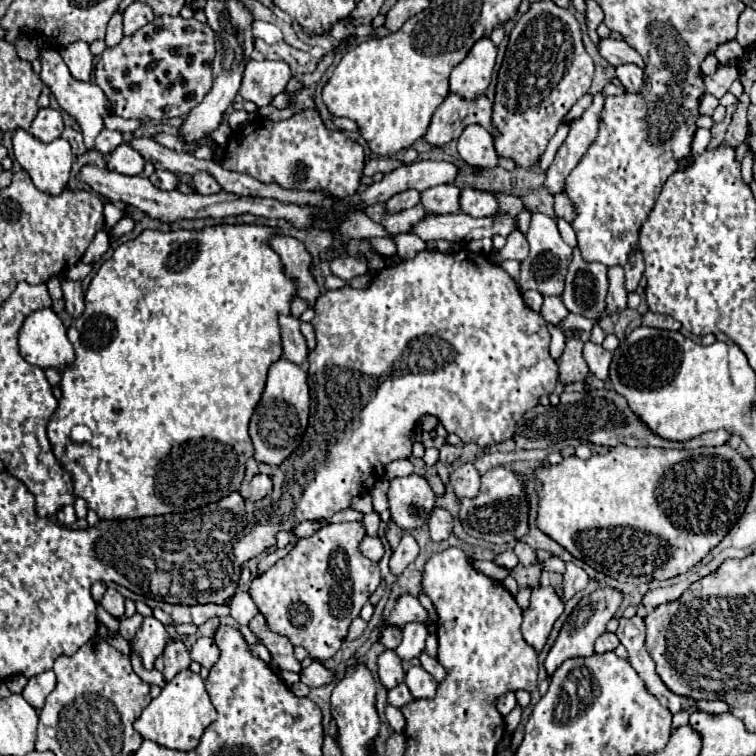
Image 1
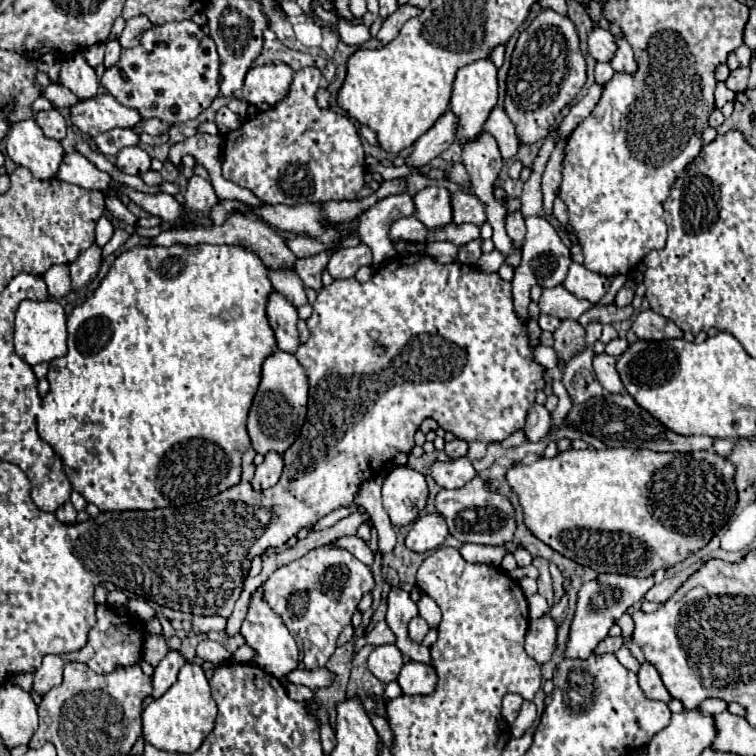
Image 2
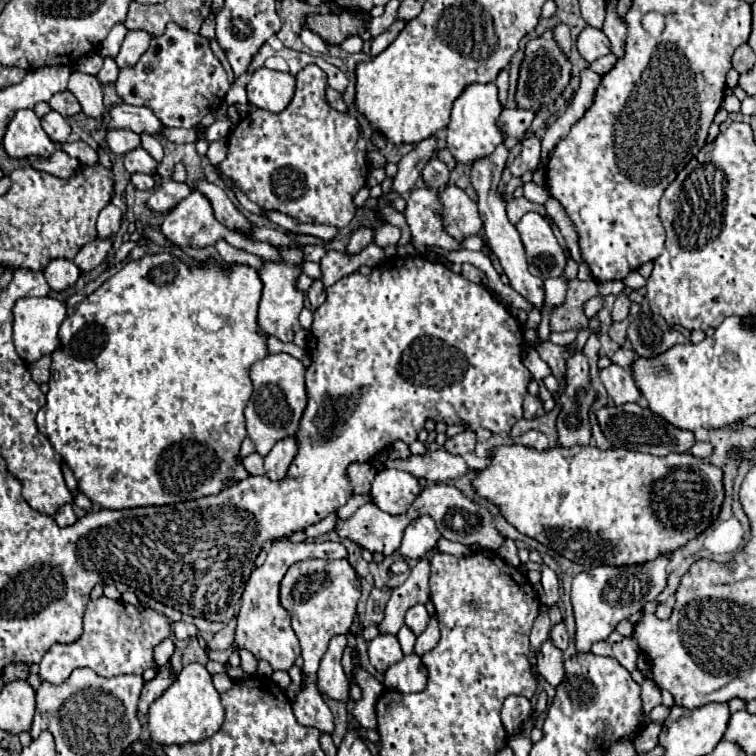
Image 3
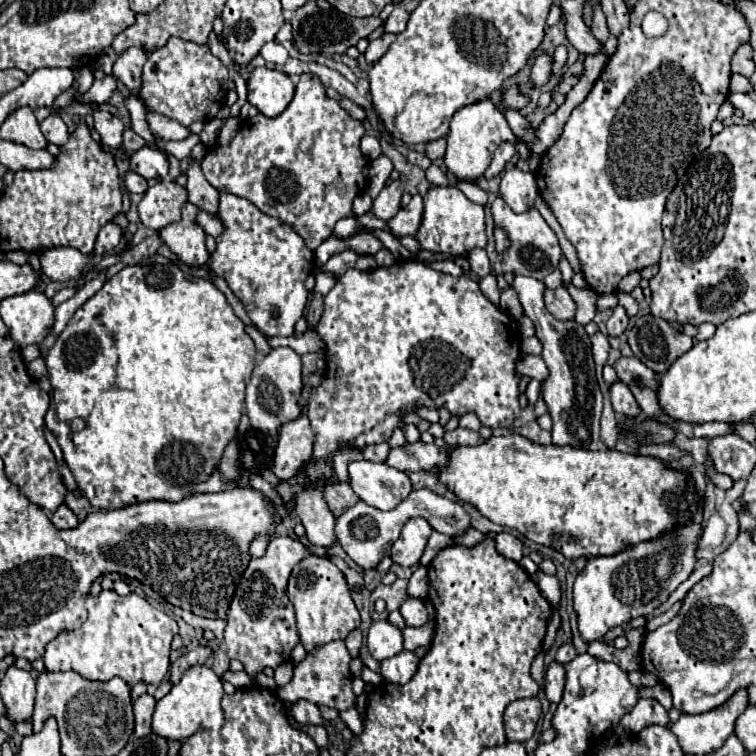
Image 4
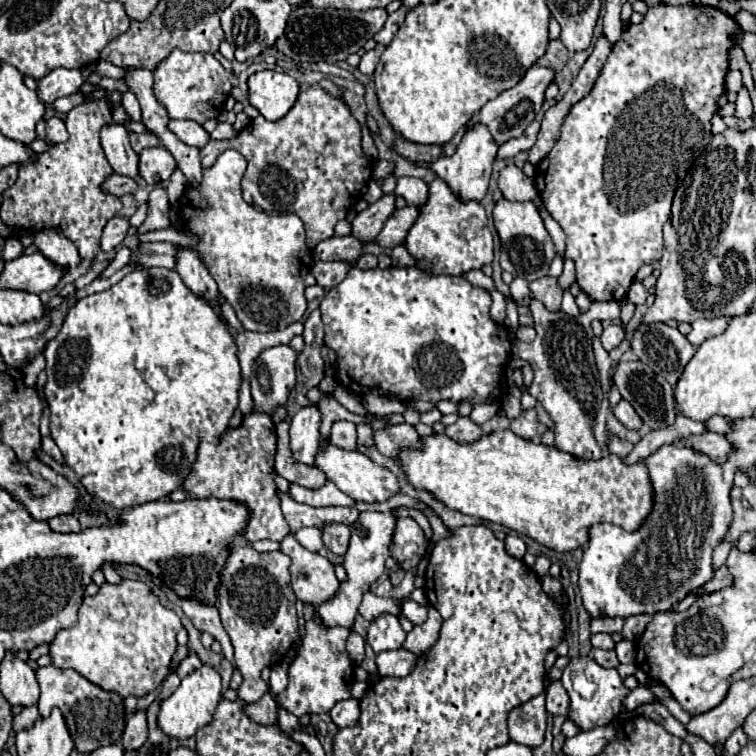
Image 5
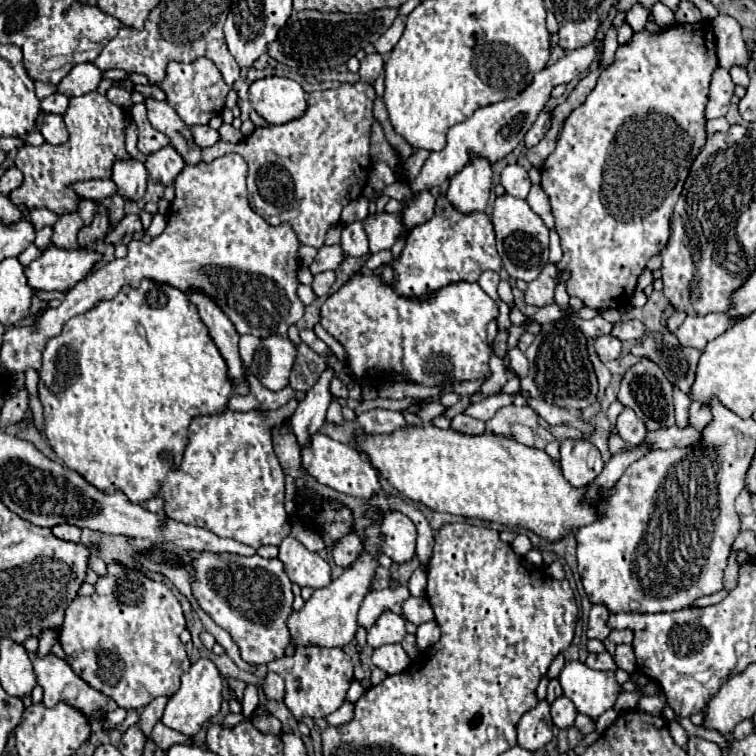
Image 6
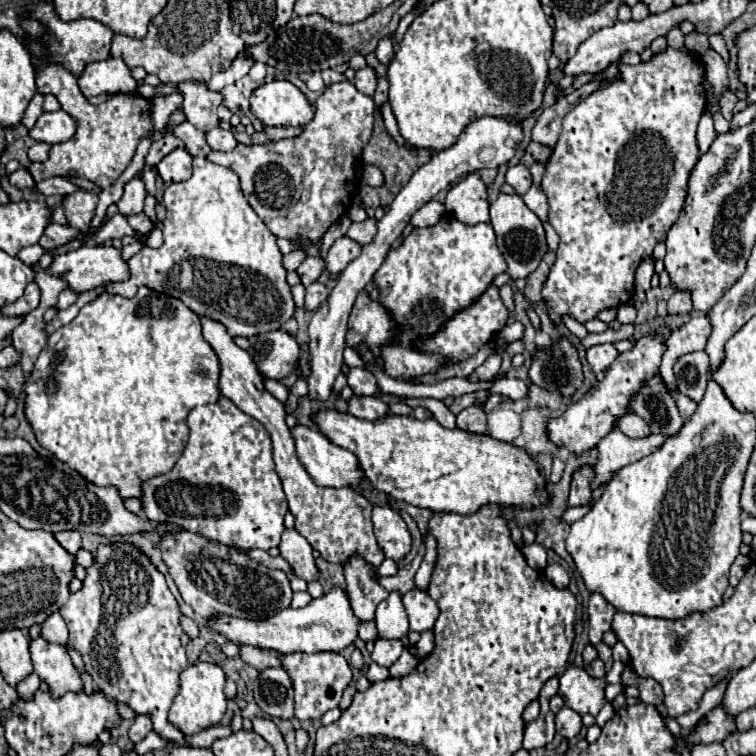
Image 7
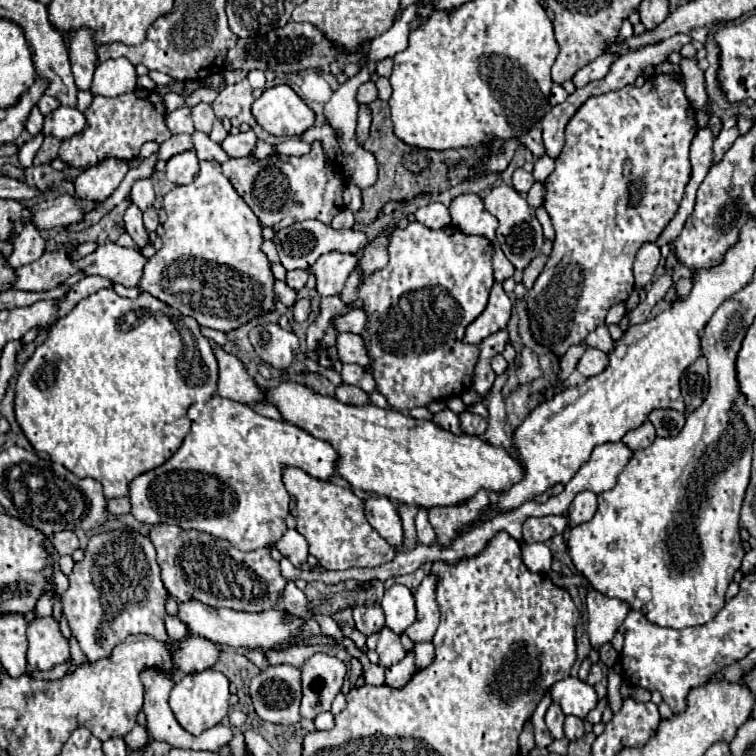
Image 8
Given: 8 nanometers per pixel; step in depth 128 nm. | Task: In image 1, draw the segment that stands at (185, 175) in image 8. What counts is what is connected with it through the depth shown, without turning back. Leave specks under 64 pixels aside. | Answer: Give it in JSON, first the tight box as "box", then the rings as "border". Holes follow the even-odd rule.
{"box":[106,144,144,176],"border":[[[120,144],[118,148],[114,148],[108,156],[108,162],[106,162],[106,168],[108,170],[116,170],[118,174],[126,174],[126,176],[136,176],[136,174],[142,174],[142,168],[144,168],[144,158],[128,148],[128,144]]]}

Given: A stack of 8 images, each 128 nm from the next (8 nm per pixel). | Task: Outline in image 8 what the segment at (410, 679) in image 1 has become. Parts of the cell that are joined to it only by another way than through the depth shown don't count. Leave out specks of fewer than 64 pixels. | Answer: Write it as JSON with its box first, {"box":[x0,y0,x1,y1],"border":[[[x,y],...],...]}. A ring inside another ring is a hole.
{"box":[376,628,406,668],"border":[[[388,628],[380,630],[380,640],[378,640],[376,652],[378,652],[380,664],[384,668],[400,662],[406,656],[406,652],[402,648],[402,642],[400,642],[400,636],[394,634],[394,632],[388,632]]]}

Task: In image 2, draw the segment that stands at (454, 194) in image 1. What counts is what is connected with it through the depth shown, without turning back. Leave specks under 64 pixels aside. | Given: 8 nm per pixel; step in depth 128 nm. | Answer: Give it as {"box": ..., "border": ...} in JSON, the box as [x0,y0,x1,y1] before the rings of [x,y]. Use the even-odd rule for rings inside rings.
{"box":[414,186,452,226],"border":[[[428,186],[414,196],[416,218],[428,226],[442,226],[452,222],[452,204],[450,190],[444,186]]]}

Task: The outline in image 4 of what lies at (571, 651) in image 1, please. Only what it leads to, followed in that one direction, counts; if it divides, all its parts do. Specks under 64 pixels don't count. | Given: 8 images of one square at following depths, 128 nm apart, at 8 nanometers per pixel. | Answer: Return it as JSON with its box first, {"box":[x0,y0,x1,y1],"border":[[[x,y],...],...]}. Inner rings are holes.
{"box":[574,522,700,640],"border":[[[692,522],[684,528],[674,528],[656,540],[626,548],[616,556],[588,558],[586,568],[574,580],[574,610],[578,614],[578,630],[582,640],[602,640],[610,628],[622,626],[632,618],[646,616],[660,606],[694,570],[694,538],[698,534],[700,524]]]}

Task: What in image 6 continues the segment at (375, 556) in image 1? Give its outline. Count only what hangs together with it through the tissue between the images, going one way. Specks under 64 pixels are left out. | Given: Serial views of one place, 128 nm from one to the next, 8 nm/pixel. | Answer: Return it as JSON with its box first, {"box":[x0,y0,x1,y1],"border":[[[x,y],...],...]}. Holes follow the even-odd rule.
{"box":[192,552,292,718],"border":[[[202,552],[198,558],[192,560],[194,566],[194,578],[192,578],[192,592],[198,600],[198,604],[210,614],[210,618],[230,632],[234,642],[240,648],[240,656],[248,664],[268,664],[272,660],[278,660],[284,656],[284,648],[290,642],[290,630],[286,626],[288,616],[292,614],[292,582],[288,580],[284,572],[284,564],[278,558],[262,558],[258,554],[254,556],[238,556],[238,554],[210,554]],[[248,684],[244,690],[244,698],[242,698],[242,712],[246,718],[250,718],[250,714],[254,712],[254,708],[258,706],[258,688],[254,684]]]}

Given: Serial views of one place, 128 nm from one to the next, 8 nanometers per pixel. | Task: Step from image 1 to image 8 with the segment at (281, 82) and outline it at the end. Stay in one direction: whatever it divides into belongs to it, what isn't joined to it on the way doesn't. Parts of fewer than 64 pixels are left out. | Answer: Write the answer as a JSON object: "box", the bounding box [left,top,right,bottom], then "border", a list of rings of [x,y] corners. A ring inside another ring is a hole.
{"box":[252,84,314,136],"border":[[[286,84],[266,88],[252,104],[256,122],[274,136],[300,136],[314,126],[314,112]]]}

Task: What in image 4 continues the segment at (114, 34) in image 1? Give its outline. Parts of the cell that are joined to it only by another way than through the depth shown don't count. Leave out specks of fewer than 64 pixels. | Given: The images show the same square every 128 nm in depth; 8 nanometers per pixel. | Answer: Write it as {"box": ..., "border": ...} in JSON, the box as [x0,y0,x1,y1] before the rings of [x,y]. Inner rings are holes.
{"box":[78,74,118,104],"border":[[[104,74],[102,80],[94,80],[92,88],[90,88],[86,94],[82,94],[82,96],[78,98],[78,102],[88,102],[88,100],[92,100],[92,102],[104,104],[104,102],[112,96],[112,92],[116,90],[116,84],[118,84],[118,80],[116,80],[112,74]]]}

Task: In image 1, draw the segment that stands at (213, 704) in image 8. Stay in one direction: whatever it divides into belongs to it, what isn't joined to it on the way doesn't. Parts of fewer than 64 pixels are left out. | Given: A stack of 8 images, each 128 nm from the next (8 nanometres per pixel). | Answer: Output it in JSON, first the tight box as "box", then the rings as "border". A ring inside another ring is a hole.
{"box":[134,670,216,752],"border":[[[184,670],[176,674],[166,686],[162,688],[160,696],[154,698],[140,714],[140,718],[134,722],[136,732],[142,734],[142,738],[152,740],[164,748],[188,752],[196,748],[204,728],[216,720],[216,708],[210,702],[210,696],[204,688],[204,680],[200,674],[194,674],[190,670]]]}

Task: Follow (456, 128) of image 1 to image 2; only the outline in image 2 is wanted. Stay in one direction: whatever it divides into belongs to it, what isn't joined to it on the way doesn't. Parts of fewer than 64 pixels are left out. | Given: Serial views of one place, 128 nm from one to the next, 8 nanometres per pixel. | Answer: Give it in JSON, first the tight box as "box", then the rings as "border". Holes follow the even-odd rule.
{"box":[406,108,518,168],"border":[[[494,108],[484,124],[484,130],[490,132],[500,148],[500,154],[504,160],[510,160],[516,152],[518,152],[518,140],[516,140],[516,132],[512,128],[512,122],[508,120],[508,116],[504,116],[502,108]],[[452,110],[444,112],[436,120],[436,124],[416,140],[414,152],[406,158],[406,164],[418,168],[428,164],[434,156],[442,154],[456,140],[456,128],[458,128],[458,116]]]}

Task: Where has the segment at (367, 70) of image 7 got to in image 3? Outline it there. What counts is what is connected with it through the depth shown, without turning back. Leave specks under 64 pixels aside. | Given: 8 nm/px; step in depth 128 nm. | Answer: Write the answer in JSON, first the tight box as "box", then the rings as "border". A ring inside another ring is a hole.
{"box":[370,20,406,56],"border":[[[394,20],[394,24],[386,30],[386,32],[382,32],[380,36],[376,36],[374,38],[374,42],[372,42],[372,50],[370,50],[370,54],[372,56],[378,56],[384,48],[388,48],[388,44],[400,34],[400,30],[406,26],[406,22],[404,20]]]}

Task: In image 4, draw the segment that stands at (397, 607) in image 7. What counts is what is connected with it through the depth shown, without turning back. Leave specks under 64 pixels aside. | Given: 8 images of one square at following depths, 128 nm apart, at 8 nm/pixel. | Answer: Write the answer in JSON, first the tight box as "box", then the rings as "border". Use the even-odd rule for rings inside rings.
{"box":[368,620,402,662],"border":[[[388,620],[374,622],[368,632],[368,650],[378,662],[396,656],[402,652],[402,632]]]}

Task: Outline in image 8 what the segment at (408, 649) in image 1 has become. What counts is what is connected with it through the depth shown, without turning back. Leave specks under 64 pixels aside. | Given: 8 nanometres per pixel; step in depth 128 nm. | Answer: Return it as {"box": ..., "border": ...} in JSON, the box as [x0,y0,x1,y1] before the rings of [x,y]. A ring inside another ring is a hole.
{"box":[406,576,440,644],"border":[[[426,576],[414,592],[416,620],[408,626],[406,634],[414,644],[430,642],[440,622],[440,610],[436,604],[436,576]]]}

